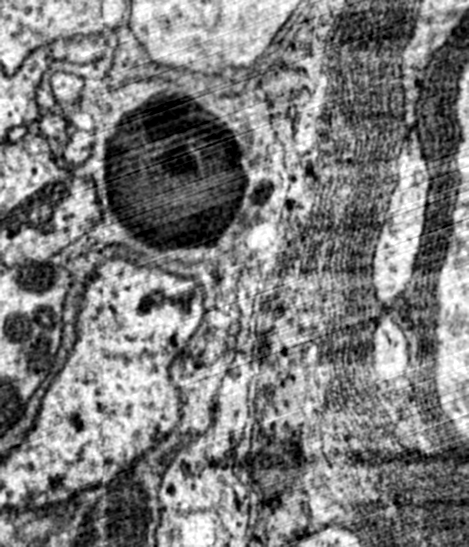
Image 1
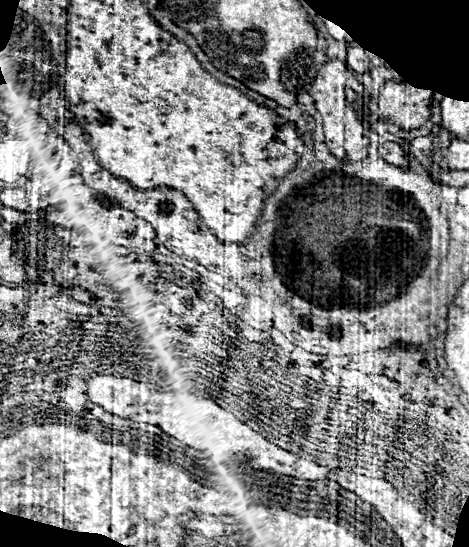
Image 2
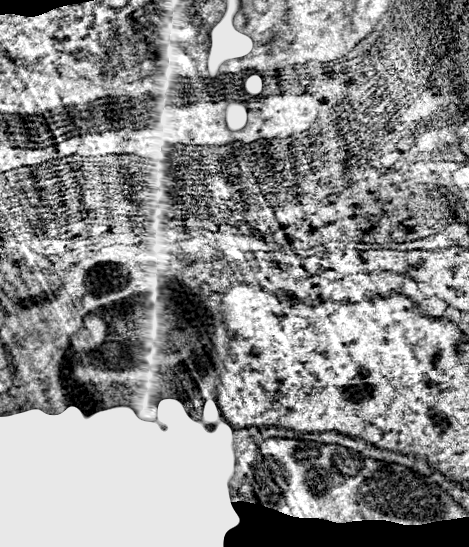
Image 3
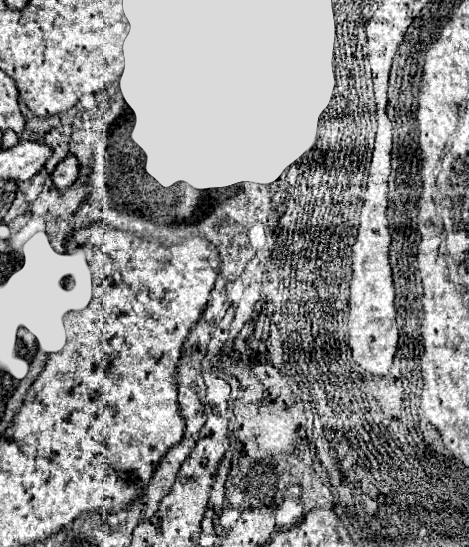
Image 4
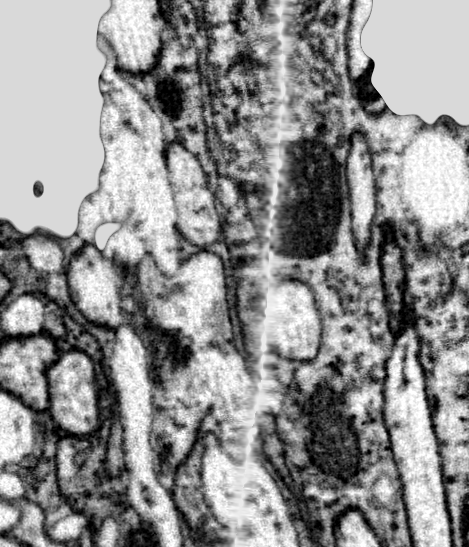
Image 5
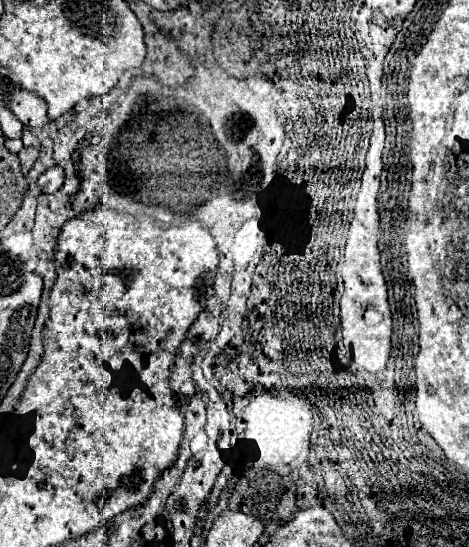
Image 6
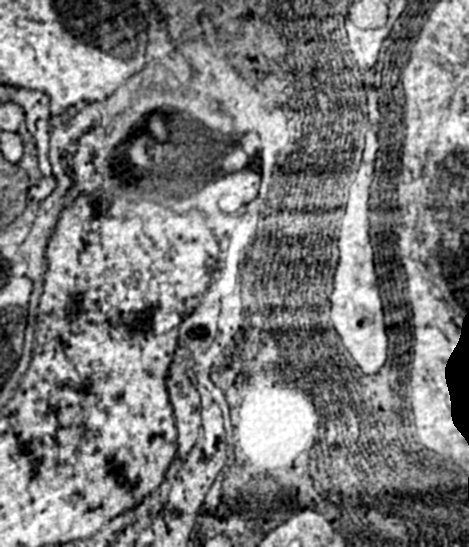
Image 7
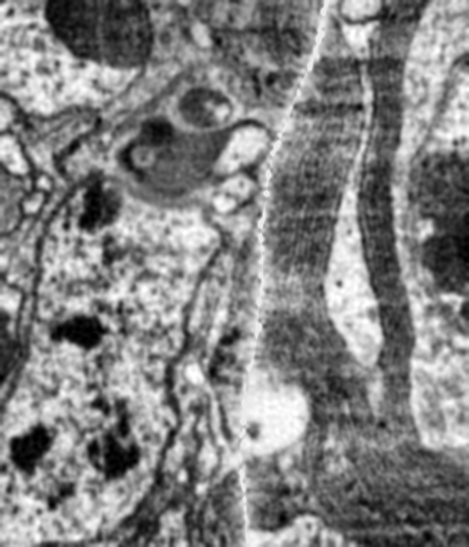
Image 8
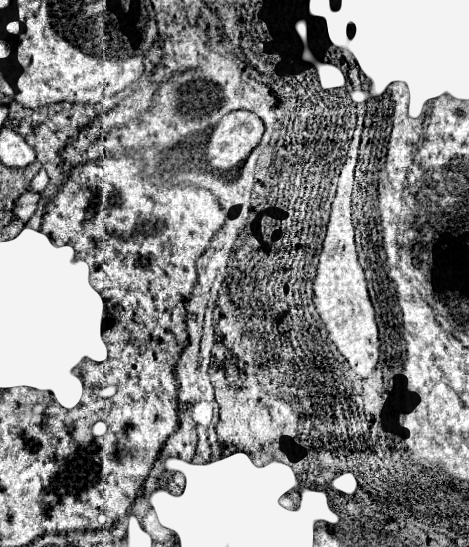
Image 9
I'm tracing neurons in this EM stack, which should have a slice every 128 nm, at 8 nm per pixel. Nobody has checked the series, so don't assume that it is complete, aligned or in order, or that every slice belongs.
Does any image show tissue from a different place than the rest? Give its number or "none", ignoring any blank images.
5

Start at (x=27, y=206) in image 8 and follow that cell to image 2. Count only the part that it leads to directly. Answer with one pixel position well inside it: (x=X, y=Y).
(x=391, y=152)

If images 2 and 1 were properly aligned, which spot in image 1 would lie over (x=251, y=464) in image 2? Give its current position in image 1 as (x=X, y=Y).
(x=413, y=191)

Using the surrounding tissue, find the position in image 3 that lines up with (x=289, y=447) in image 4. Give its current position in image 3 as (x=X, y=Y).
(x=399, y=187)

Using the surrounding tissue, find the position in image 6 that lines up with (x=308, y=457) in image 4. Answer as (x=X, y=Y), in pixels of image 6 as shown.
(x=308, y=457)

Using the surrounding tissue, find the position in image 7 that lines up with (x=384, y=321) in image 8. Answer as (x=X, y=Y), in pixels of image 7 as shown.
(x=383, y=327)

